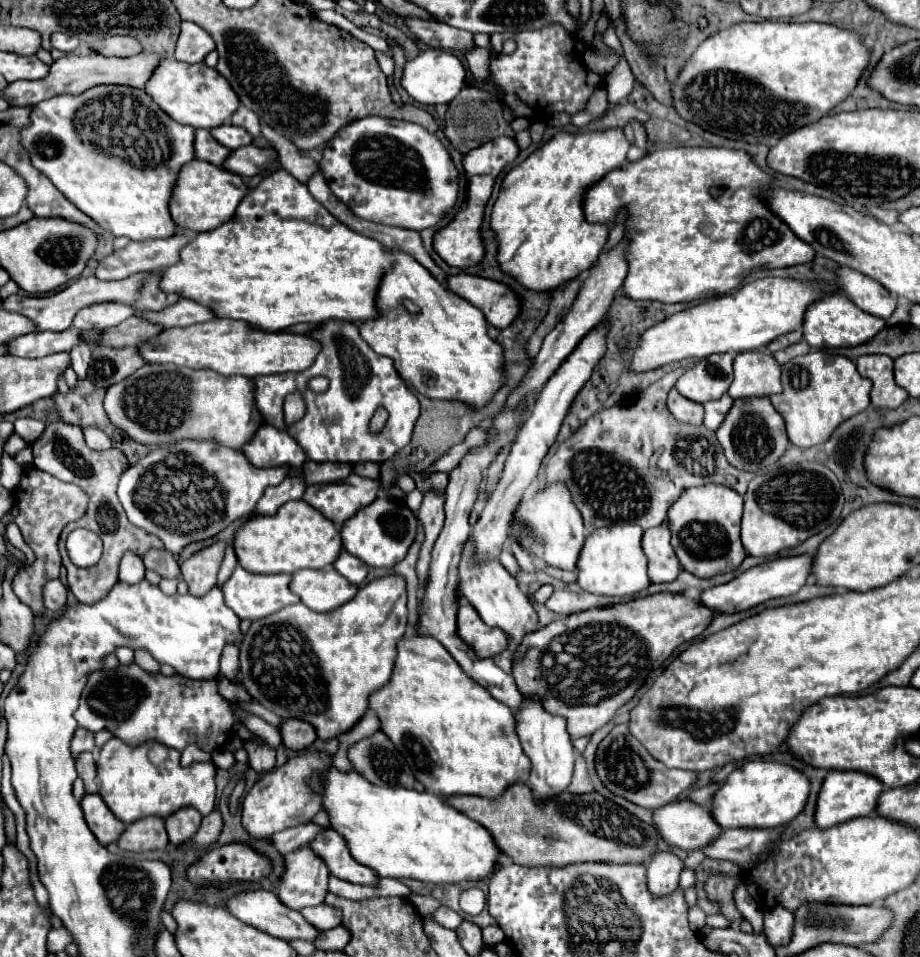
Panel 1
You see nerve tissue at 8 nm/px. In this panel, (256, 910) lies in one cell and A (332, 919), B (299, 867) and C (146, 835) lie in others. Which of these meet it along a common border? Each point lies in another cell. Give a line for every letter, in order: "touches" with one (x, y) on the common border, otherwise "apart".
A: touches (309, 922)
B: touches (285, 904)
C: apart

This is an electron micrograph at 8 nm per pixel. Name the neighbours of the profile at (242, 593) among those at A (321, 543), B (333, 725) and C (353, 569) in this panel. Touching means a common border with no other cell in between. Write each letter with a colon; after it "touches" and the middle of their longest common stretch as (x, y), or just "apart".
A: touches (262, 573)
B: touches (276, 611)
C: apart

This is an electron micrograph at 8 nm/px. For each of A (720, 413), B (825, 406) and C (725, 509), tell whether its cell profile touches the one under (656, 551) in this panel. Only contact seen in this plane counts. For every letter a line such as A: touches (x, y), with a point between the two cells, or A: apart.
A: apart
B: apart
C: touches (672, 547)

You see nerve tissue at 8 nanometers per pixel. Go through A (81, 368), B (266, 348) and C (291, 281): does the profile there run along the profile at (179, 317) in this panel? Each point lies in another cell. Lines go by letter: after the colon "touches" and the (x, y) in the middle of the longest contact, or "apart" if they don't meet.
A: apart
B: touches (191, 324)
C: touches (201, 303)

